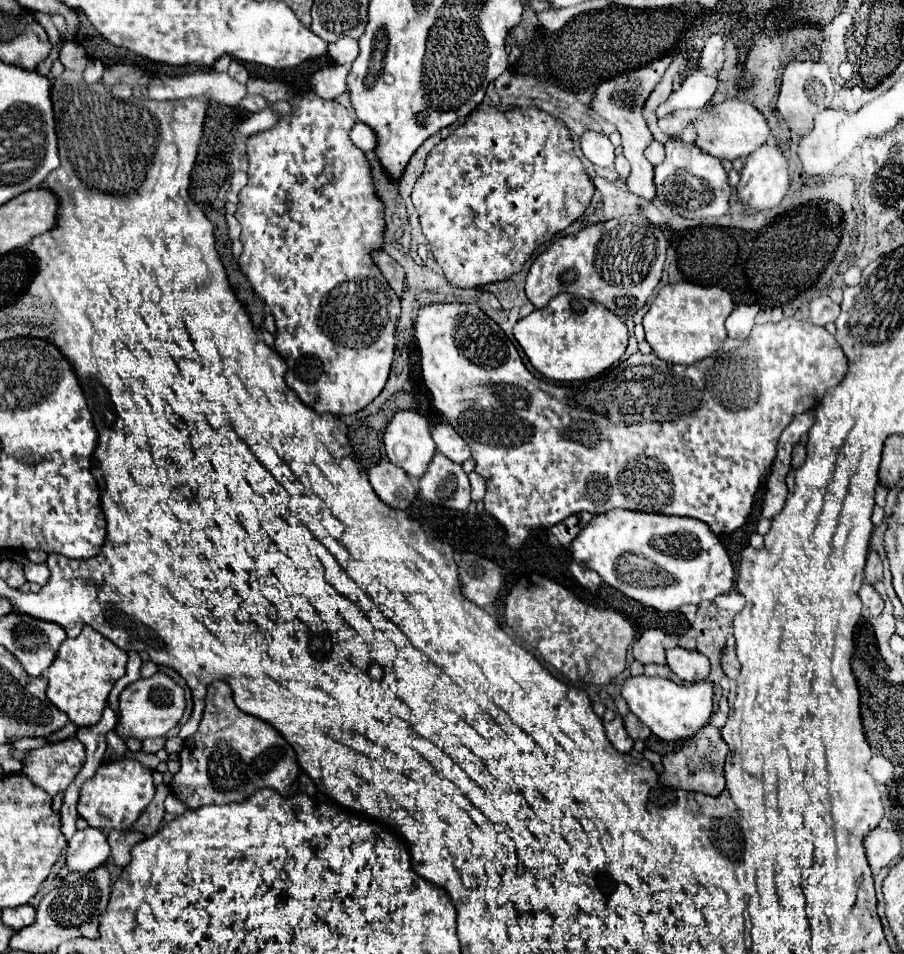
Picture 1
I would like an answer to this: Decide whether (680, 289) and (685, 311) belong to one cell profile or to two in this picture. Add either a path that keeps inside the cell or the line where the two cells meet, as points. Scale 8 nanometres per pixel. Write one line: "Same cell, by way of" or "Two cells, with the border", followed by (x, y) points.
Same cell, by way of (676, 303)

